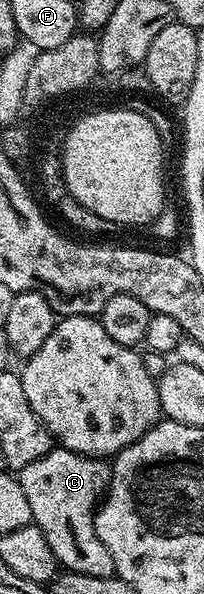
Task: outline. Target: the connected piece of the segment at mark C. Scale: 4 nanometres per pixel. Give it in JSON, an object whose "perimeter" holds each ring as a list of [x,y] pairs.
{"perimeter":[[[55,446],[40,461],[24,465],[17,479],[32,505],[32,523],[44,533],[44,541],[52,545],[59,564],[67,571],[92,577],[112,577],[114,562],[104,541],[96,537],[94,513],[110,485],[111,464],[105,458],[81,455],[66,447]]]}

